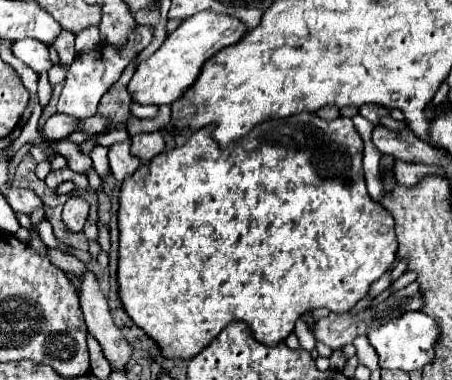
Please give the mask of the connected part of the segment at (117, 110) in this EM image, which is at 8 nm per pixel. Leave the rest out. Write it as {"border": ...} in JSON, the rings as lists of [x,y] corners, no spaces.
{"border":[[[134,61],[130,63],[130,67],[126,67],[122,77],[112,85],[112,89],[100,101],[98,115],[108,117],[112,121],[110,127],[114,127],[118,123],[126,123],[126,119],[130,117],[132,97],[128,93],[128,83],[130,83],[132,75],[134,75]]]}

